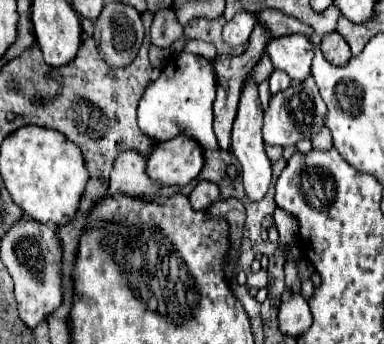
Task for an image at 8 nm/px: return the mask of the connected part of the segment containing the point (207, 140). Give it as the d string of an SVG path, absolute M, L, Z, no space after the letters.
M182 52L178 54L160 74L158 80L150 82L140 106L138 106L138 124L144 134L152 136L156 144L170 140L176 132L188 132L196 136L198 144L208 150L216 150L218 142L212 130L212 104L214 104L216 80L214 80L214 66L210 60Z

